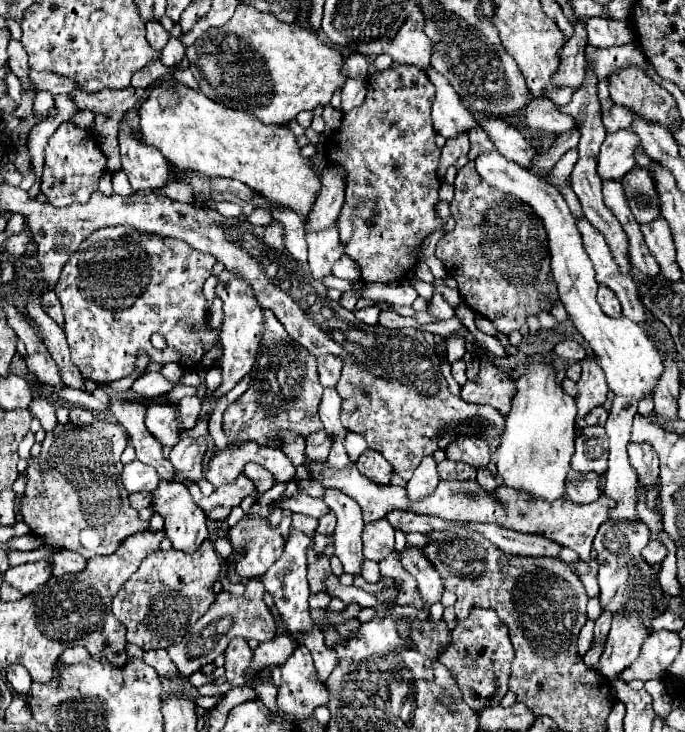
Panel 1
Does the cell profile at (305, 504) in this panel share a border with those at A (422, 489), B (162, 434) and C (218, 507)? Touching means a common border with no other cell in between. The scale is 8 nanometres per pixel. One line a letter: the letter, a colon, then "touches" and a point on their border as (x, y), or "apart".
A: apart
B: apart
C: apart

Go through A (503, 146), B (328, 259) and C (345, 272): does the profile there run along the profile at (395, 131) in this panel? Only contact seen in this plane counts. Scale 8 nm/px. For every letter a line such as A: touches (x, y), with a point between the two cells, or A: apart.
A: apart
B: touches (339, 237)
C: touches (356, 262)

